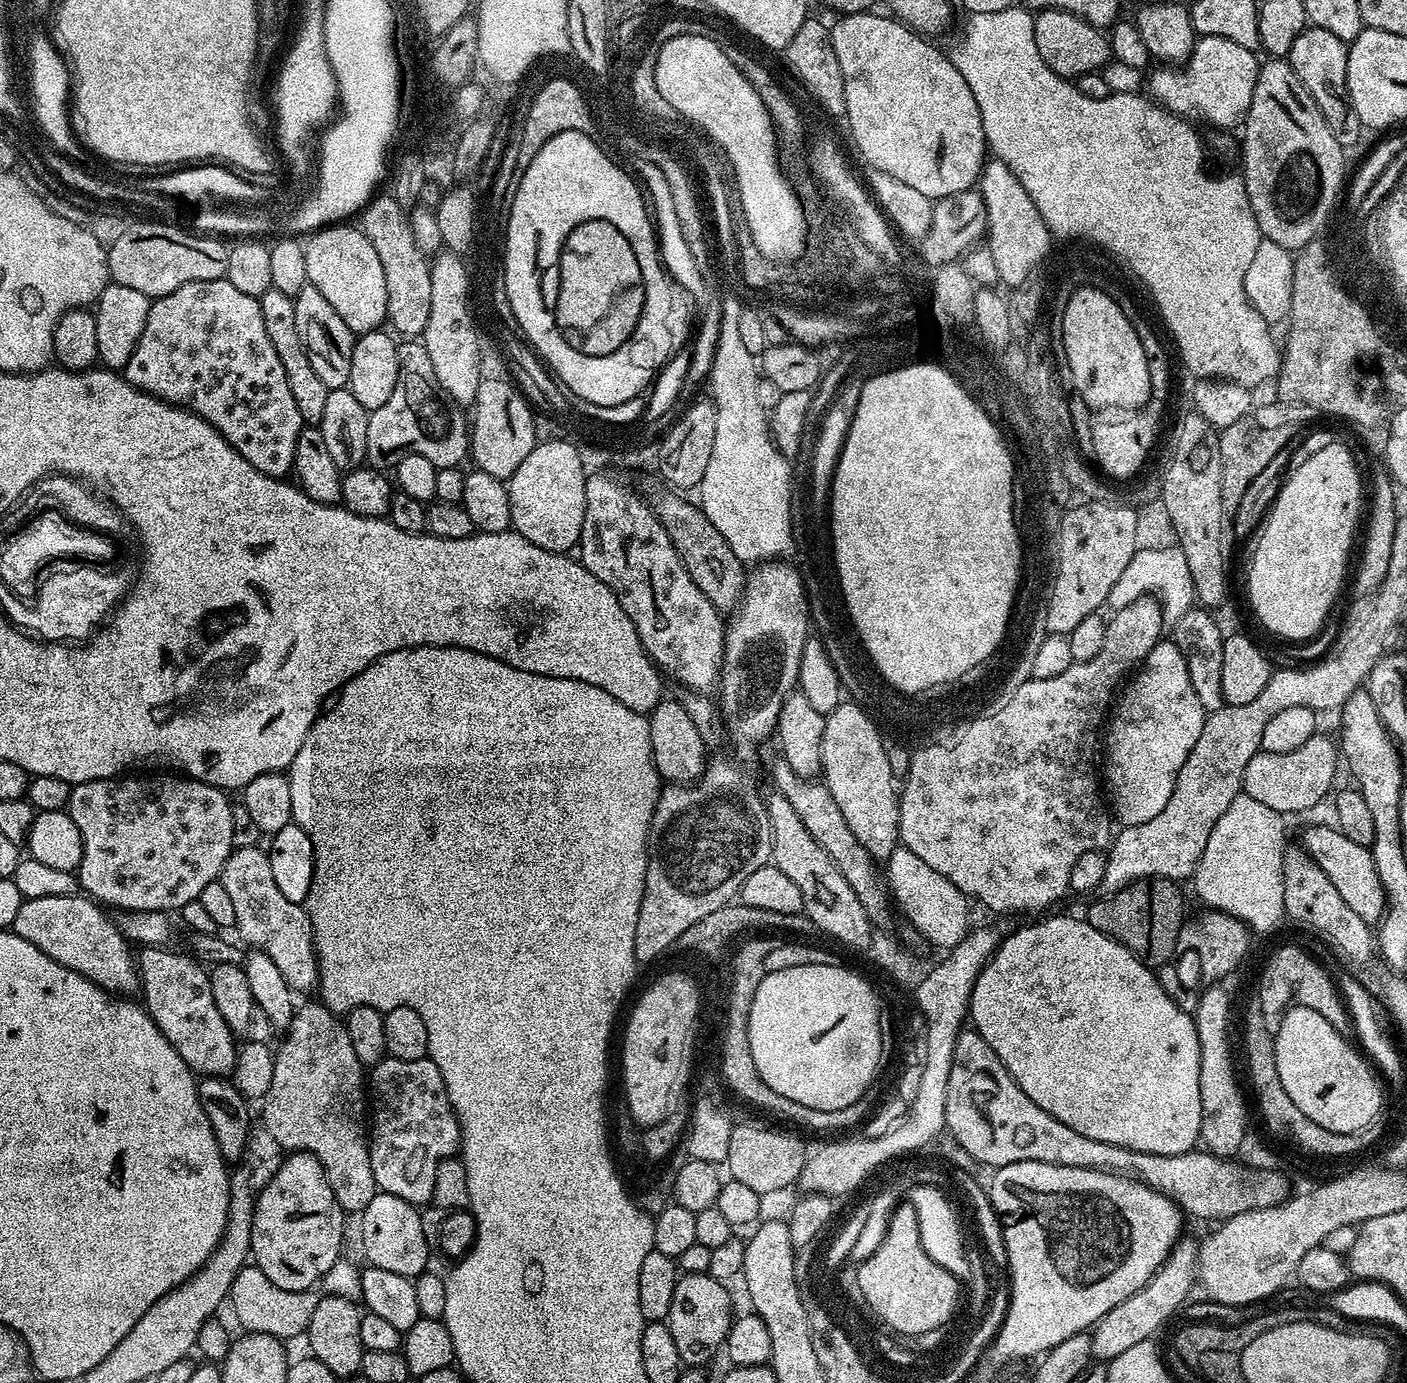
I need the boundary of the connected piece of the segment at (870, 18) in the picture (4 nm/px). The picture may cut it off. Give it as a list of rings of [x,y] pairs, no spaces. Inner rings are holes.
[[[871,10],[841,15],[836,20],[838,21],[837,24],[833,23],[830,28],[834,54],[838,54],[838,66],[842,70],[842,78],[846,86],[846,121],[848,120],[848,128],[852,131],[852,140],[856,143],[857,150],[864,155],[864,160],[868,163],[869,169],[890,174],[890,178],[898,178],[898,182],[906,182],[906,186],[911,186],[913,190],[926,194],[926,198],[930,198],[934,202],[946,198],[950,194],[969,191],[979,181],[980,173],[984,171],[986,141],[982,130],[982,118],[978,110],[978,102],[974,102],[974,94],[970,90],[970,86],[966,86],[966,78],[962,78],[960,71],[953,66],[951,59],[945,53],[943,56],[932,45],[935,43],[931,39],[925,38],[919,32],[912,31],[907,24],[901,24],[891,15],[879,16],[877,12]]]

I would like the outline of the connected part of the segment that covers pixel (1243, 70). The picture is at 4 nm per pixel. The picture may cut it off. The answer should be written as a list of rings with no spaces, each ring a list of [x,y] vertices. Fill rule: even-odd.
[[[1201,36],[1182,66],[1160,66],[1153,76],[1147,77],[1146,88],[1153,101],[1159,102],[1169,112],[1174,112],[1181,118],[1192,118],[1197,108],[1214,127],[1220,128],[1216,130],[1239,129],[1248,117],[1250,98],[1254,98],[1254,86],[1260,73],[1260,64],[1258,59],[1256,60],[1256,55],[1253,49],[1238,46],[1238,42],[1230,42],[1230,38]]]

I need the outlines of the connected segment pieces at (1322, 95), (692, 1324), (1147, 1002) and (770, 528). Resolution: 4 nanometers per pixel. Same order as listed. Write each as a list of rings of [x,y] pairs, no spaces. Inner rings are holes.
[[[1309,26],[1302,34],[1298,34],[1298,38],[1294,38],[1294,46],[1290,46],[1286,57],[1294,74],[1298,74],[1302,86],[1310,90],[1310,98],[1314,98],[1318,110],[1322,110],[1322,118],[1326,118],[1326,126],[1330,126],[1334,138],[1338,138],[1338,142],[1345,150],[1351,149],[1362,135],[1362,125],[1358,114],[1354,114],[1354,106],[1350,102],[1346,82],[1348,49],[1349,45],[1345,41],[1334,38],[1330,30]]]
[[[703,1272],[681,1275],[674,1286],[670,1314],[666,1321],[674,1343],[678,1346],[680,1363],[684,1366],[704,1366],[704,1363],[725,1347],[728,1331],[734,1319],[729,1285]]]
[[[1052,916],[1049,920],[1028,924],[1025,928],[1010,933],[1009,936],[1007,933],[974,982],[970,1024],[979,1036],[986,1038],[990,1050],[998,1054],[998,1058],[1018,1082],[1020,1089],[1028,1095],[1030,1102],[1042,1106],[1046,1114],[1058,1118],[1058,1122],[1070,1126],[1070,1130],[1078,1130],[1078,1134],[1086,1134],[1086,1138],[1098,1138],[1098,1142],[1110,1142],[1114,1146],[1146,1154],[1177,1156],[1183,1152],[1193,1151],[1197,1147],[1202,1122],[1202,1098],[1198,1090],[1200,1047],[1196,1021],[1189,1013],[1179,1008],[1173,997],[1166,994],[1153,969],[1117,940],[1094,930],[1094,926],[1090,926],[1087,919],[1075,920],[1072,916]]]
[[[730,296],[719,309],[719,338],[713,358],[711,375],[706,380],[712,387],[710,399],[716,406],[716,429],[714,430],[714,450],[710,450],[710,462],[706,465],[706,474],[702,474],[702,482],[698,489],[700,509],[714,522],[718,534],[730,542],[730,550],[738,554],[745,566],[755,566],[761,562],[772,562],[784,551],[791,549],[792,524],[791,504],[794,497],[792,491],[792,468],[789,457],[781,454],[770,431],[770,416],[758,403],[758,382],[762,379],[758,371],[758,360],[750,354],[750,350],[742,345],[739,336],[739,315],[743,303]]]

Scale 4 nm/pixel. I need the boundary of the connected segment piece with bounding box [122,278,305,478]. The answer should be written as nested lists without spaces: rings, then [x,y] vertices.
[[[227,278],[222,280],[199,280],[198,282],[186,282],[186,286],[178,286],[165,296],[157,296],[152,300],[150,314],[146,318],[146,330],[142,330],[142,338],[138,338],[138,346],[134,354],[130,354],[130,362],[122,369],[124,379],[130,381],[136,388],[148,392],[152,396],[158,396],[167,400],[169,404],[178,404],[191,411],[197,412],[203,420],[209,420],[213,426],[226,438],[254,470],[262,470],[267,476],[287,477],[293,471],[296,459],[294,458],[294,446],[298,446],[298,434],[305,427],[302,414],[298,414],[298,406],[294,403],[294,394],[290,394],[290,382],[286,382],[286,369],[282,366],[282,358],[278,358],[278,350],[274,350],[274,342],[270,342],[270,334],[266,334],[266,322],[262,322],[262,310],[257,297],[250,294],[242,294],[235,286],[230,286]]]

